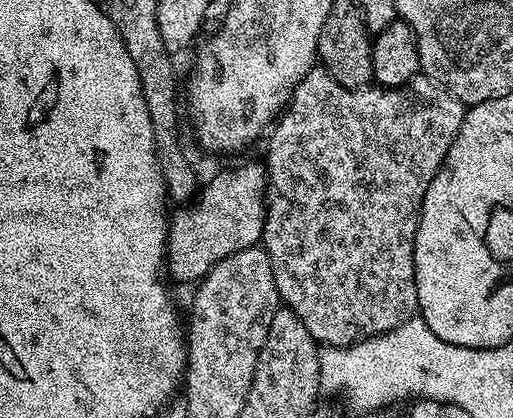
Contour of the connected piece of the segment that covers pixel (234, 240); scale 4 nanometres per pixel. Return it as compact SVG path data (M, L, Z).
M261 161L246 162L243 166L234 166L231 170L222 170L210 183L203 185L196 195L193 204L183 205L178 211L169 215L170 231L166 237L164 266L169 277L178 282L197 284L205 278L217 262L230 254L240 252L244 248L259 245L264 232L266 219L266 167Z

